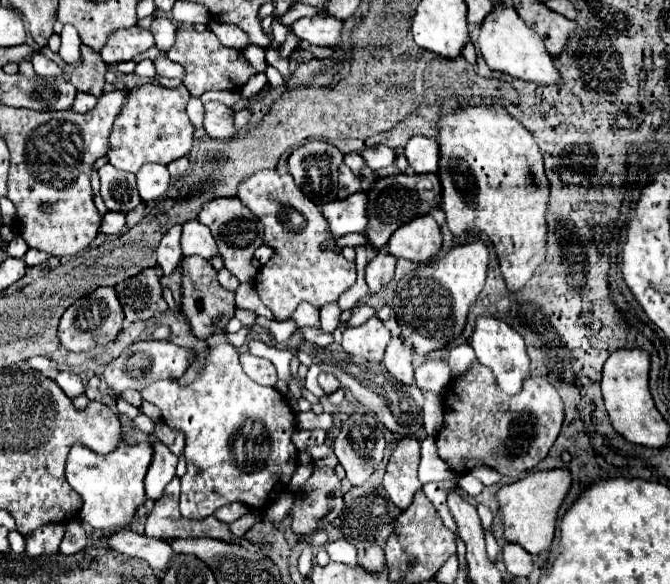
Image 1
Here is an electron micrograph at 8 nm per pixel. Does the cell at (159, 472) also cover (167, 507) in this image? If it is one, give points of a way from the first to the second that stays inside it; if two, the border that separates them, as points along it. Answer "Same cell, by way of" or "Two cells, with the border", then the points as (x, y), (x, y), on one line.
Two cells, with the border (155, 502), (163, 498), (165, 489), (168, 487), (168, 484), (176, 477)

